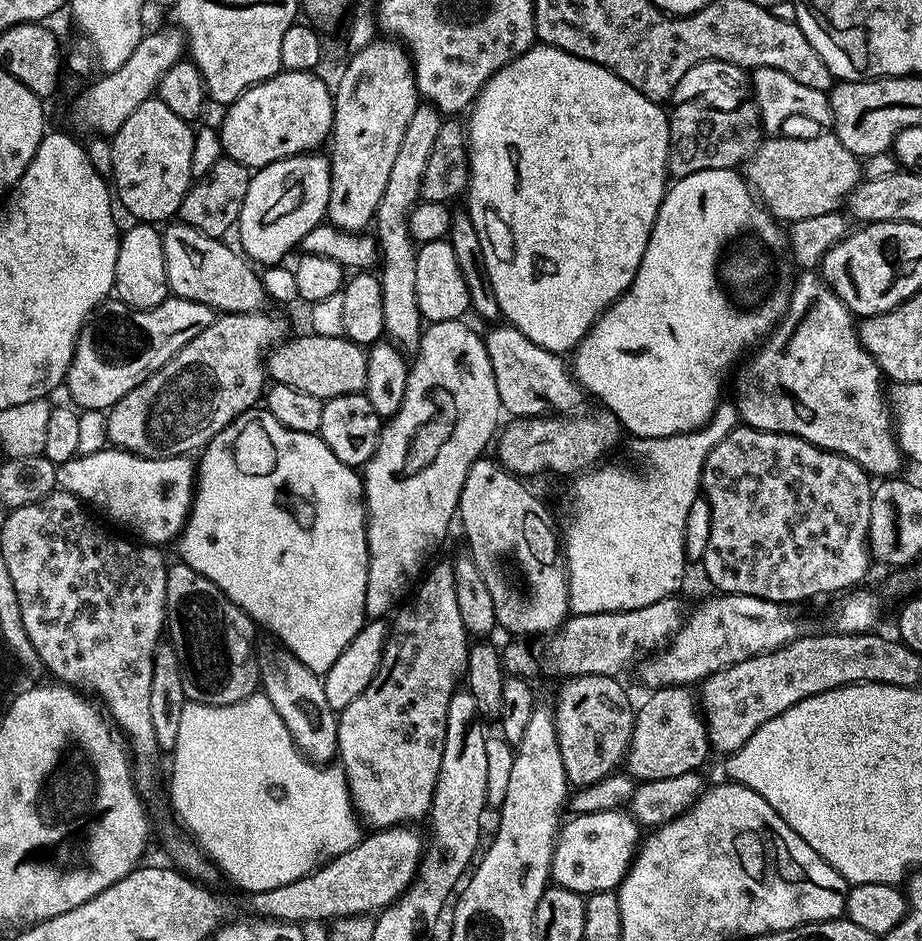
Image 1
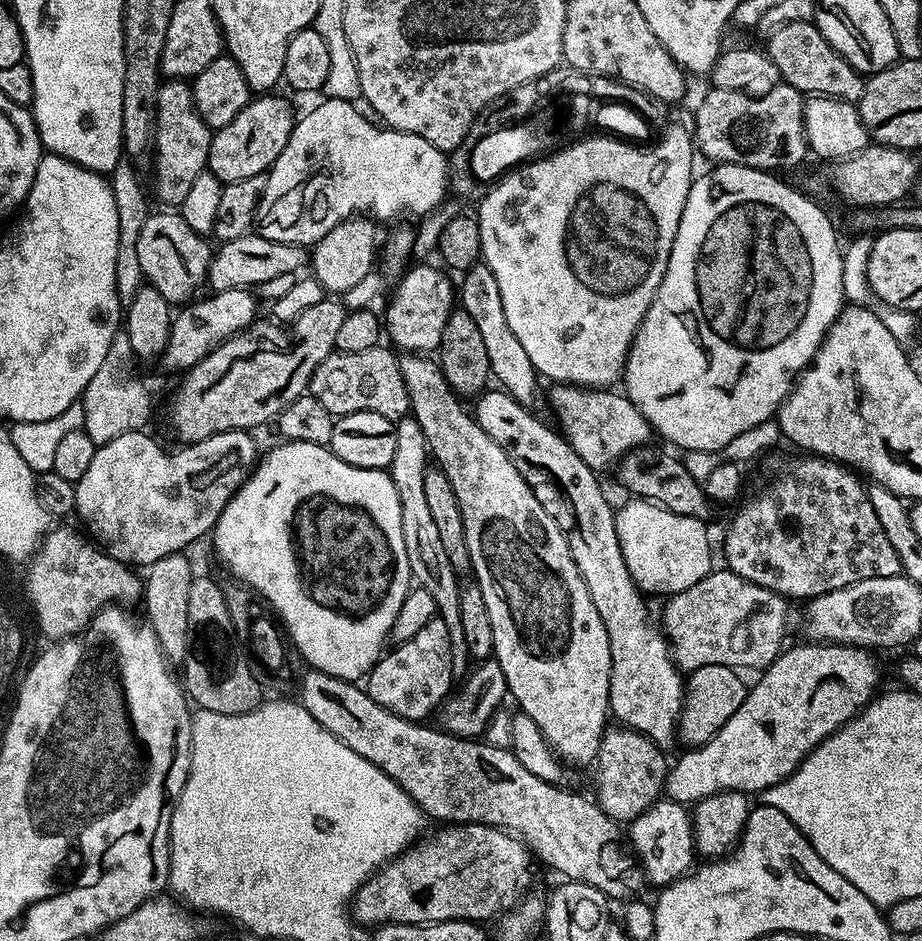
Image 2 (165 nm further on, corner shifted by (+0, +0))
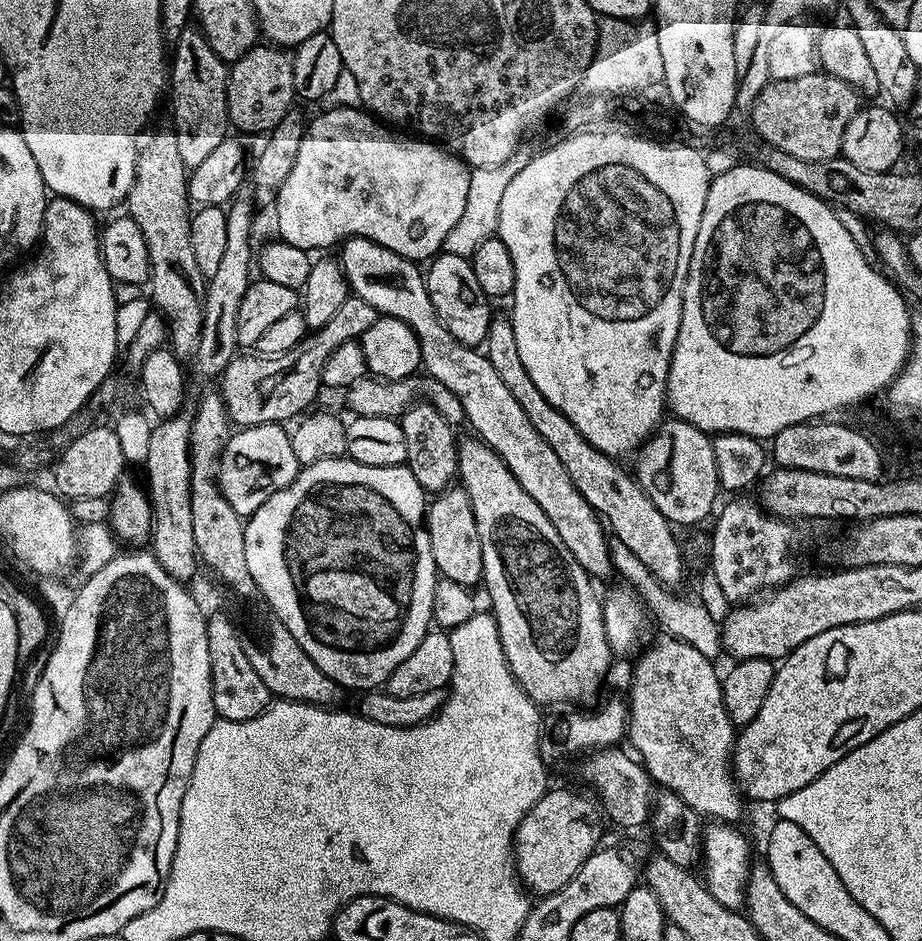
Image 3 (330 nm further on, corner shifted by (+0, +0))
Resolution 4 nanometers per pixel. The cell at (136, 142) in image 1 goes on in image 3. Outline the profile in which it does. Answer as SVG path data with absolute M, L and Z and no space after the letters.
M189 26L182 30L182 34L174 41L170 52L170 96L172 92L172 121L171 127L178 138L178 151L182 153L182 162L189 170L197 168L212 151L222 142L229 139L230 125L228 122L228 107L226 106L226 86L228 85L229 65L225 64L210 46L199 27Z

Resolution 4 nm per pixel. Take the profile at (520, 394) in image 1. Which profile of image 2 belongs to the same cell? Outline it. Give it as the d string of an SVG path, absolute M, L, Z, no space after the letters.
M557 383L548 400L556 411L555 423L565 440L572 445L574 454L586 462L592 471L600 474L603 468L615 469L627 452L643 448L653 439L654 433L648 420L630 402L627 396L616 390L577 388L571 384Z

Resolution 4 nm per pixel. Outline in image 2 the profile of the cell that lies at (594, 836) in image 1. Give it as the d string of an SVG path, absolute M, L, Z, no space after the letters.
M667 798L657 800L627 825L626 840L645 877L656 886L672 884L693 871L692 856L697 855L694 816L683 804Z

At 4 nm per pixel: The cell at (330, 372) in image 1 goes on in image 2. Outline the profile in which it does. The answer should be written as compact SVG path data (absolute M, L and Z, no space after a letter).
M379 344L354 352L332 351L311 375L309 395L322 403L334 418L370 411L395 422L409 415L411 404L402 381L399 357L391 347L388 349L385 346Z

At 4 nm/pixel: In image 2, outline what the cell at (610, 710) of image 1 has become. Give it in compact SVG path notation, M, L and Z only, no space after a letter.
M612 726L605 731L594 761L596 793L594 799L611 820L631 822L637 820L647 808L661 799L664 781L668 778L670 760L663 756L662 748L649 736L632 728Z

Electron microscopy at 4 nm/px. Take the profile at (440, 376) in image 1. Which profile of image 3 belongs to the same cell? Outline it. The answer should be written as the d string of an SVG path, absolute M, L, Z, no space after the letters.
M441 251L427 265L426 283L430 302L446 330L458 338L466 346L479 349L488 339L490 321L494 319L494 311L490 305L490 298L482 290L478 278L474 275L471 259L459 257L458 254Z

